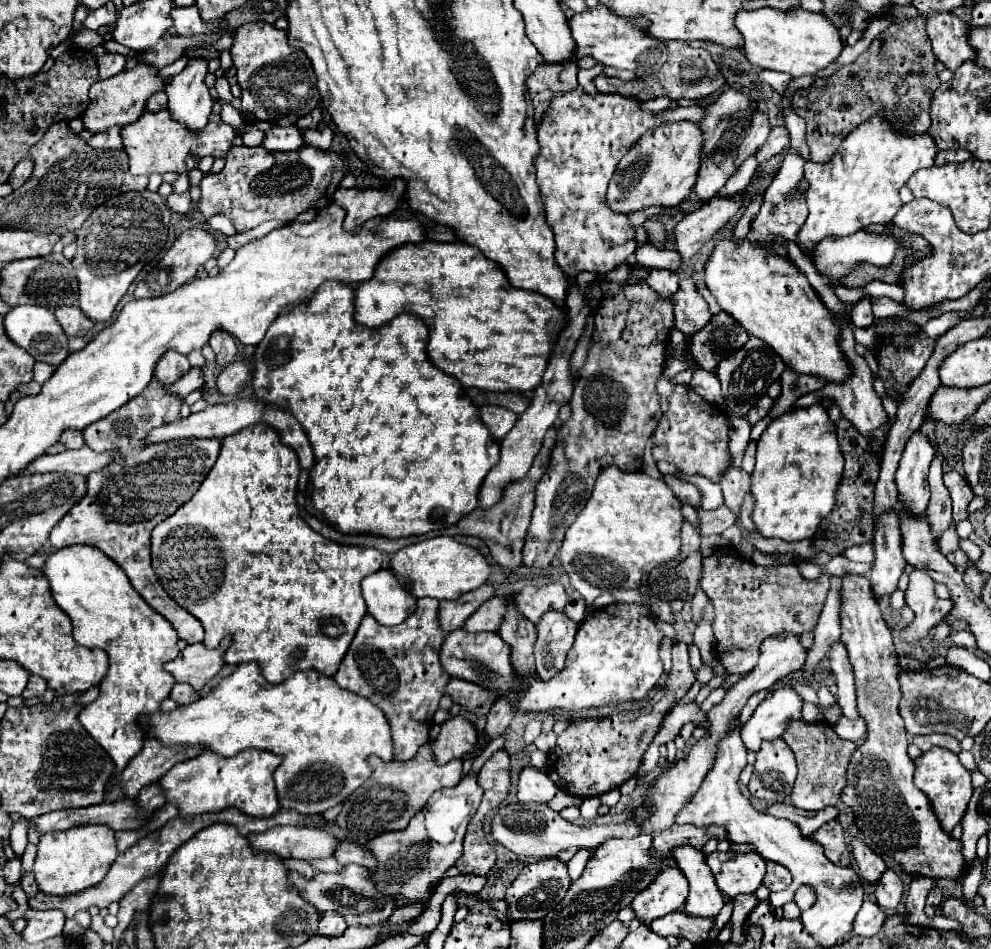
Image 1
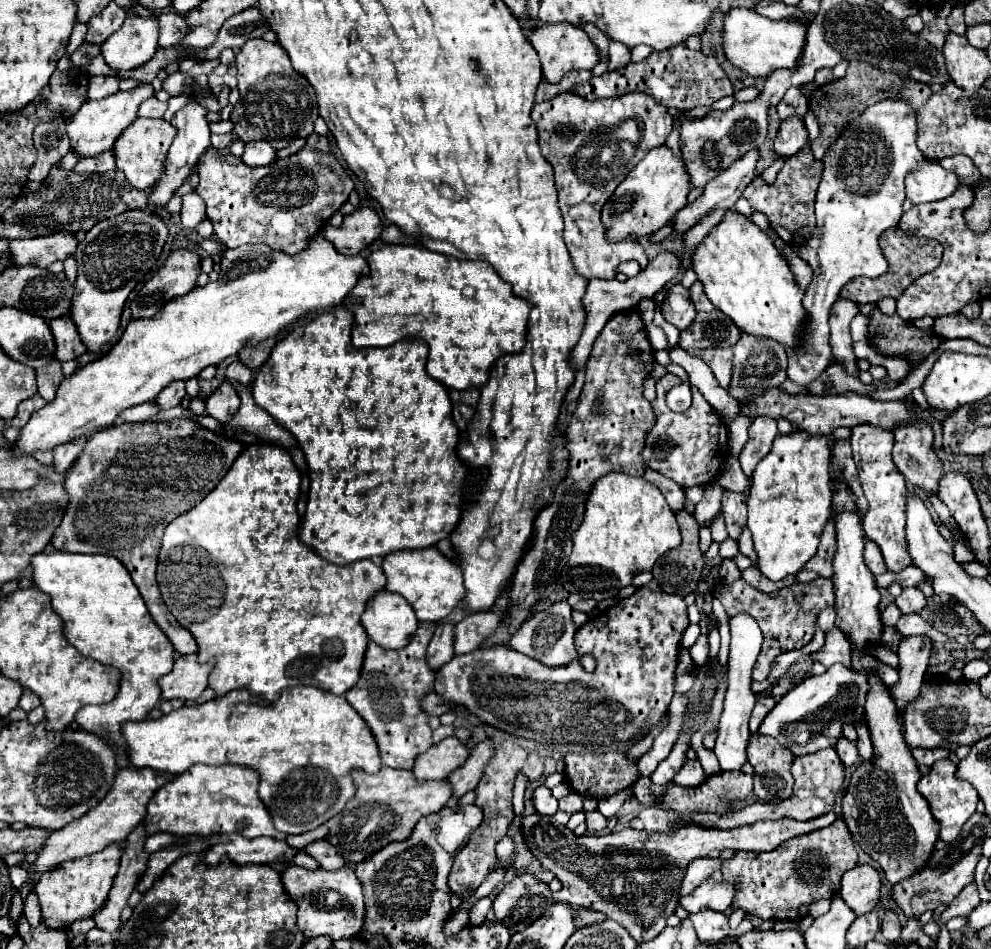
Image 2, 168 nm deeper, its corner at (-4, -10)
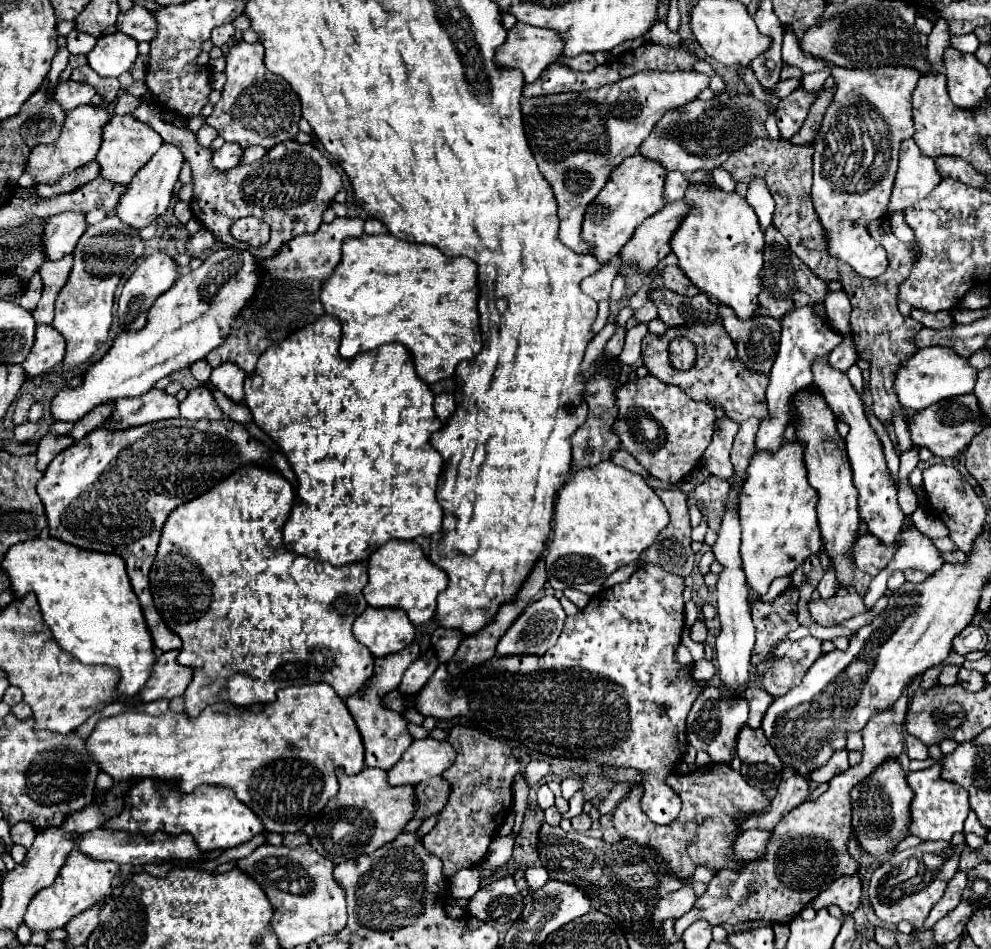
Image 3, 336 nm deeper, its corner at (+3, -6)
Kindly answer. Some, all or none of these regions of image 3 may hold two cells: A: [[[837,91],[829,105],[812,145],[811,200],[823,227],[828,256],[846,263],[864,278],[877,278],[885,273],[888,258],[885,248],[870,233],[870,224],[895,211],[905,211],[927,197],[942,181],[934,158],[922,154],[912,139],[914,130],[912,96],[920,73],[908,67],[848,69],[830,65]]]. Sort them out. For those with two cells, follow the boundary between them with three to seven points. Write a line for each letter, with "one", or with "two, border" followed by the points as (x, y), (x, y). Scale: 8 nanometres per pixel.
A: two, border (911, 139), (906, 138), (898, 149), (897, 169), (887, 205), (889, 213)

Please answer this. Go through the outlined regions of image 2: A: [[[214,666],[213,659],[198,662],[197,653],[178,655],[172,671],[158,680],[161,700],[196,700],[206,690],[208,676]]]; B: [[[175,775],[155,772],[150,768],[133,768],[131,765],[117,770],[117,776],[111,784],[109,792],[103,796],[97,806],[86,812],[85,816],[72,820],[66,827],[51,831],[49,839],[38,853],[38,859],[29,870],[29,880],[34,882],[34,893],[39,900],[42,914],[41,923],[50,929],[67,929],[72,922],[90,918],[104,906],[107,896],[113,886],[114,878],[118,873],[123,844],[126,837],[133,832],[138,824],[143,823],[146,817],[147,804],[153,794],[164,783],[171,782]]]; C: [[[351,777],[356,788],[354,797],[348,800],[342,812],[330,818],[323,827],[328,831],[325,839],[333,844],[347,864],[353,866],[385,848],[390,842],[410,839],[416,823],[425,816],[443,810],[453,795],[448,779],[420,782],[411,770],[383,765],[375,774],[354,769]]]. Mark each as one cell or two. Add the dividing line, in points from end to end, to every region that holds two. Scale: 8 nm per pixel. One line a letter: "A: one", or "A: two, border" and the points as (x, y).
A: one
B: two, border (122, 845), (109, 843), (100, 851), (66, 859), (34, 882)
C: one

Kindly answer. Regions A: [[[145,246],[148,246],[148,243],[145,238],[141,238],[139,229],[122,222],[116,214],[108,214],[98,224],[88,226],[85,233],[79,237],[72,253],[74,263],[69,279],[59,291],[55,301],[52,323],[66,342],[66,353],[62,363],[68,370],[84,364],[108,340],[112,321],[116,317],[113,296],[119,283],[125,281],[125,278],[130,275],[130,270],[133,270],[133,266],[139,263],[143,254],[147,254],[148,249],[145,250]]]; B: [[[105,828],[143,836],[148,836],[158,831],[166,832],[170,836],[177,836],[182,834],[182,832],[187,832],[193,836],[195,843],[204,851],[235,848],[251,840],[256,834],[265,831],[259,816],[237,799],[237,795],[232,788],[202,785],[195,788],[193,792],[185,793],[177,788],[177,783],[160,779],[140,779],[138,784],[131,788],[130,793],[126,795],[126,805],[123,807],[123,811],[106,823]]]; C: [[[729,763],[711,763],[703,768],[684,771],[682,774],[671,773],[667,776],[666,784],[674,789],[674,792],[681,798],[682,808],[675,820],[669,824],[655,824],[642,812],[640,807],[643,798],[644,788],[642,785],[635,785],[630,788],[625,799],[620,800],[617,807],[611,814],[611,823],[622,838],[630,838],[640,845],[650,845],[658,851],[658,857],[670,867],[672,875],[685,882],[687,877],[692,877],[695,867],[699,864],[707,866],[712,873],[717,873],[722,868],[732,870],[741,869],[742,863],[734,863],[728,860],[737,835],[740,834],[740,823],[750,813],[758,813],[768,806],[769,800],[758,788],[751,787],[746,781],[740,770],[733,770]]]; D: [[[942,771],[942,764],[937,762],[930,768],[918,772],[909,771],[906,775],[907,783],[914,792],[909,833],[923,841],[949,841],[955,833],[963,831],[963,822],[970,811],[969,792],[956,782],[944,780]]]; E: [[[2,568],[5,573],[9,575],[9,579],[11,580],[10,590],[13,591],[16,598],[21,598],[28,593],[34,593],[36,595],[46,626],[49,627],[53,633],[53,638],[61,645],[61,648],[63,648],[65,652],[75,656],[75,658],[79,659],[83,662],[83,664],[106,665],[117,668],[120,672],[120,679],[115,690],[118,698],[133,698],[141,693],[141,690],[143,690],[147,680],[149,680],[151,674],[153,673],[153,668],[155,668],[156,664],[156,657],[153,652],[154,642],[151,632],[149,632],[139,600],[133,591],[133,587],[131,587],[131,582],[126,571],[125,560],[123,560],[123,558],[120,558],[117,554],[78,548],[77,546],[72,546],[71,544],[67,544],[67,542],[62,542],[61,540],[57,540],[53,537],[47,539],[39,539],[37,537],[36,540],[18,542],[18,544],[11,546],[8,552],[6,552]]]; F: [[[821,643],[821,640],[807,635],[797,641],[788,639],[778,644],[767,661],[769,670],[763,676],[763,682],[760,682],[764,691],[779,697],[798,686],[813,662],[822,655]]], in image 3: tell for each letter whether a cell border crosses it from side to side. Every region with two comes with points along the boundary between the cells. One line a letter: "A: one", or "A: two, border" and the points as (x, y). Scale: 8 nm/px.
A: one
B: one
C: one
D: one
E: one
F: one

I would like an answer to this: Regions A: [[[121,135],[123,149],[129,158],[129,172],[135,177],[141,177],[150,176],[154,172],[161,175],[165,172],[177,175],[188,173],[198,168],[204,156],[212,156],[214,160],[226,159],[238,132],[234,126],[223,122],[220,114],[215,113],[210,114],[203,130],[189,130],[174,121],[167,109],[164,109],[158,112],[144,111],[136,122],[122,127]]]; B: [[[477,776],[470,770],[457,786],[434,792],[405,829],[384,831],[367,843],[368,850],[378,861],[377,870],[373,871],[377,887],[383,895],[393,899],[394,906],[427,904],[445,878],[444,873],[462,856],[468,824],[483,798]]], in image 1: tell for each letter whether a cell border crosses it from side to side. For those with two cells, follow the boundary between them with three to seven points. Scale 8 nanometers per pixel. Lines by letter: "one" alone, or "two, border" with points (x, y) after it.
A: one
B: one

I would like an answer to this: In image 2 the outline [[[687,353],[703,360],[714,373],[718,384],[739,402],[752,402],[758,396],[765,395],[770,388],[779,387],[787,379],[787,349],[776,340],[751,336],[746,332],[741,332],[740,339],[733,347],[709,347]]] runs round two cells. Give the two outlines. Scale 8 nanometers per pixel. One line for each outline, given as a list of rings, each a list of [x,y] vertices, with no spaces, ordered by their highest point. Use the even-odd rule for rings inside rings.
[[[741,332],[740,339],[733,346],[733,371],[729,388],[730,396],[739,402],[752,402],[765,395],[770,388],[779,387],[787,379],[787,349],[776,340],[751,336]]]
[[[709,347],[687,353],[703,360],[714,373],[718,384],[729,391],[733,371],[733,347]]]

